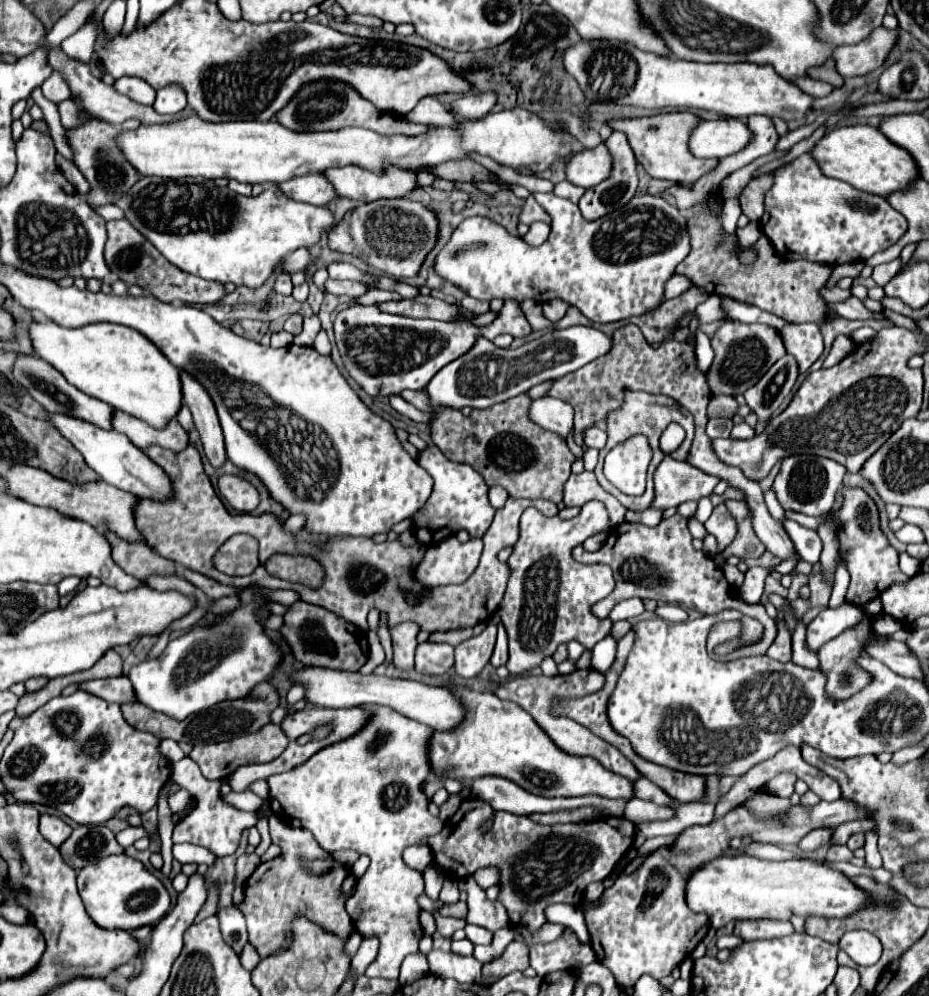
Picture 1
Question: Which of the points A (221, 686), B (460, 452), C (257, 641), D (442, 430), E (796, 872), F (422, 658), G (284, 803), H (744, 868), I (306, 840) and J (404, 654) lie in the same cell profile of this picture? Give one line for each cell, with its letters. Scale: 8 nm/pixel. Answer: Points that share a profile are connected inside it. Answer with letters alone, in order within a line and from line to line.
A C
B D
E H
F
G
I
J

